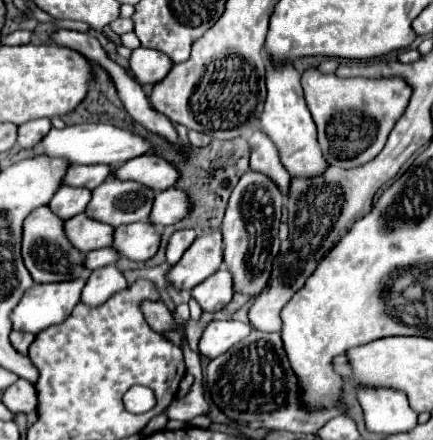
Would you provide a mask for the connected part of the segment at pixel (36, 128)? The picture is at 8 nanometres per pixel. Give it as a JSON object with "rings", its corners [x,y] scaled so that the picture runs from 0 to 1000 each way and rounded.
{"rings":[[[85,270],[85,275],[72,275],[62,284],[48,284],[39,330],[48,339],[76,339],[81,330],[90,330],[90,320],[104,311],[104,302],[113,293],[118,293],[118,275],[113,270]]]}

